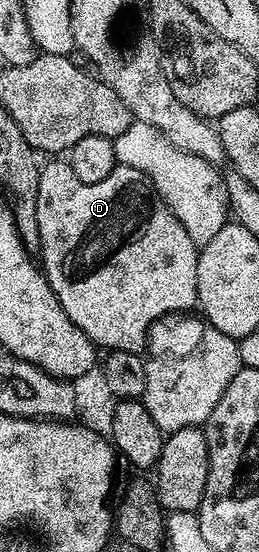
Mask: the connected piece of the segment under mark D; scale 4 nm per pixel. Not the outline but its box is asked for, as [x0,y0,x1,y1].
[37,159,199,353]

